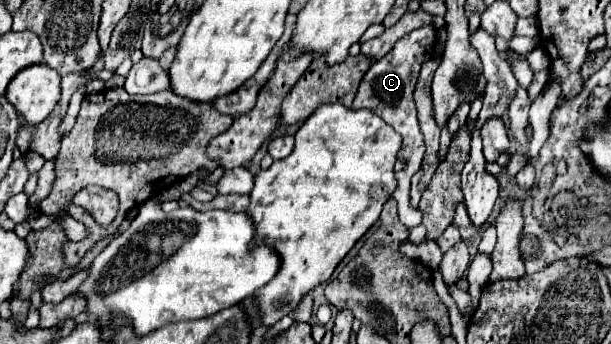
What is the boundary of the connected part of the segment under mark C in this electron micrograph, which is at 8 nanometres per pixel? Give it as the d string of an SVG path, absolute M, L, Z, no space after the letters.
M423 26L409 34L405 34L397 44L387 52L383 58L379 58L369 72L363 76L361 86L357 90L357 96L353 100L353 108L371 108L377 116L381 116L387 124L391 124L401 136L403 136L403 148L399 151L398 158L406 162L406 166L396 173L397 188L392 197L397 202L400 221L407 227L415 227L422 223L422 213L419 209L410 206L411 178L420 169L423 154L425 154L425 142L423 134L417 122L417 110L413 102L413 90L415 82L421 70L421 64L431 60L433 56L433 44L435 44L435 26Z

